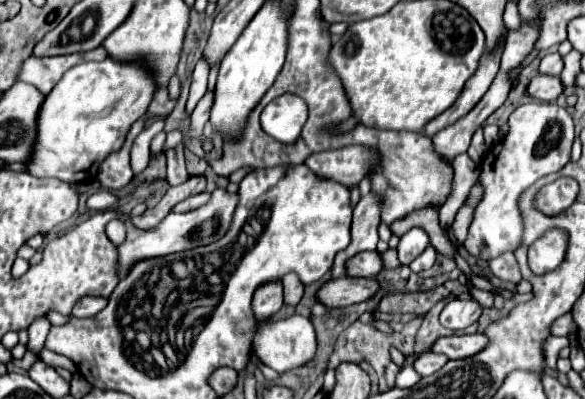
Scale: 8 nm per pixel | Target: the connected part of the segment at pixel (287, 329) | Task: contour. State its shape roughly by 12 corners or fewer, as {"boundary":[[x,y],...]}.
{"boundary":[[309,317],[261,321],[253,351],[287,373],[317,351]]}

